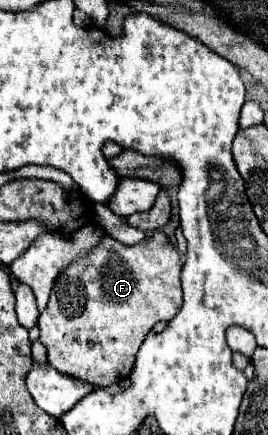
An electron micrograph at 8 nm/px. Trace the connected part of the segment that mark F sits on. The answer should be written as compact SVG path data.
M152 232L152 236L134 246L126 246L104 234L94 250L72 260L58 274L48 306L38 318L40 342L46 346L48 362L64 374L90 378L90 382L98 382L98 386L110 386L124 380L132 372L136 352L152 326L160 320L168 322L178 314L182 306L180 272L180 256L164 232Z

